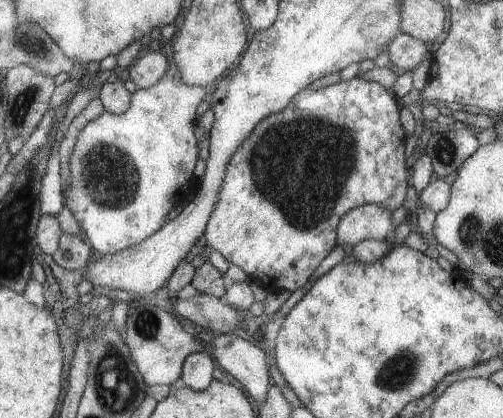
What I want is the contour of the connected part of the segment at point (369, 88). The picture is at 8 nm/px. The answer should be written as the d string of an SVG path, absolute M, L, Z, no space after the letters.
M357 76L349 81L339 80L334 85L323 87L323 89L311 90L307 87L299 92L282 111L260 120L230 156L218 190L217 204L214 205L214 210L210 214L202 238L208 249L219 252L228 264L234 264L247 276L259 279L267 292L279 293L285 290L292 293L309 279L317 263L333 249L335 237L338 237L335 235L335 227L338 227L343 213L357 206L363 206L365 203L376 204L393 212L403 203L407 187L409 185L407 185L407 169L405 169L405 131L401 129L401 123L397 117L397 103L387 91L379 83L363 81Z

